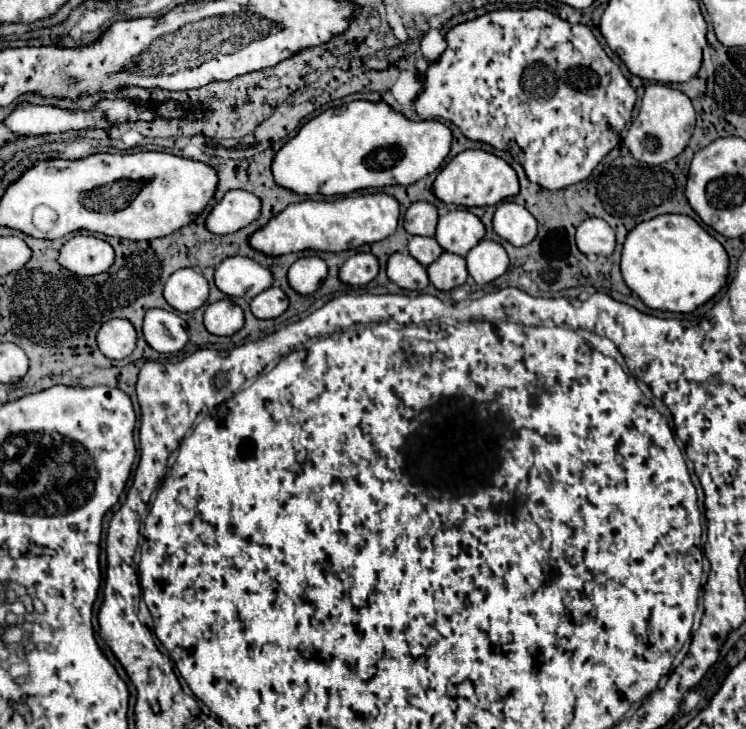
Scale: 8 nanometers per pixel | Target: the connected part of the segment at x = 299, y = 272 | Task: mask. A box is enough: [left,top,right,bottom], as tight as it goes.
[288,256,328,294]

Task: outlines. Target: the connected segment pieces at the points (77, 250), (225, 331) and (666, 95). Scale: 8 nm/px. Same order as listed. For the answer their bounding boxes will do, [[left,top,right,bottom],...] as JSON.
[[58,234,114,276],[204,300,244,336],[624,84,696,166]]

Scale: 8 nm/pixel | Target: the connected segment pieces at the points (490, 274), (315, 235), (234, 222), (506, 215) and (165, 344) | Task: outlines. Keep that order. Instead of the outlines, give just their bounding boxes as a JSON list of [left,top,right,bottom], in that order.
[[466,238,508,284],[250,192,400,256],[206,190,262,234],[492,202,536,246],[142,308,188,354]]

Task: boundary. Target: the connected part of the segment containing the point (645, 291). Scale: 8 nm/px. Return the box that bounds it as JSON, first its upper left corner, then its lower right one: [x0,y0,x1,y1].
[622,214,728,312]

